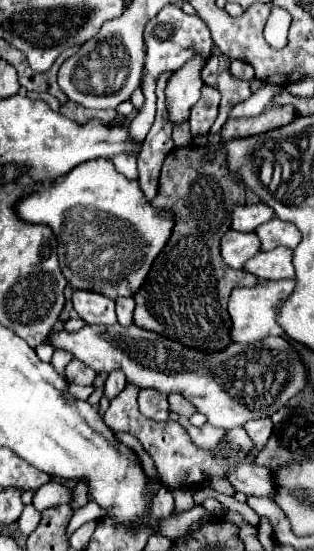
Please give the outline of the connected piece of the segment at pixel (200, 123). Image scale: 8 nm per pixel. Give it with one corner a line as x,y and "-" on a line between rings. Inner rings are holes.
205,85
201,89
201,99
191,109
189,125
191,125
193,135
209,133
213,121
217,119
217,107
219,107
219,91
209,87
209,85

